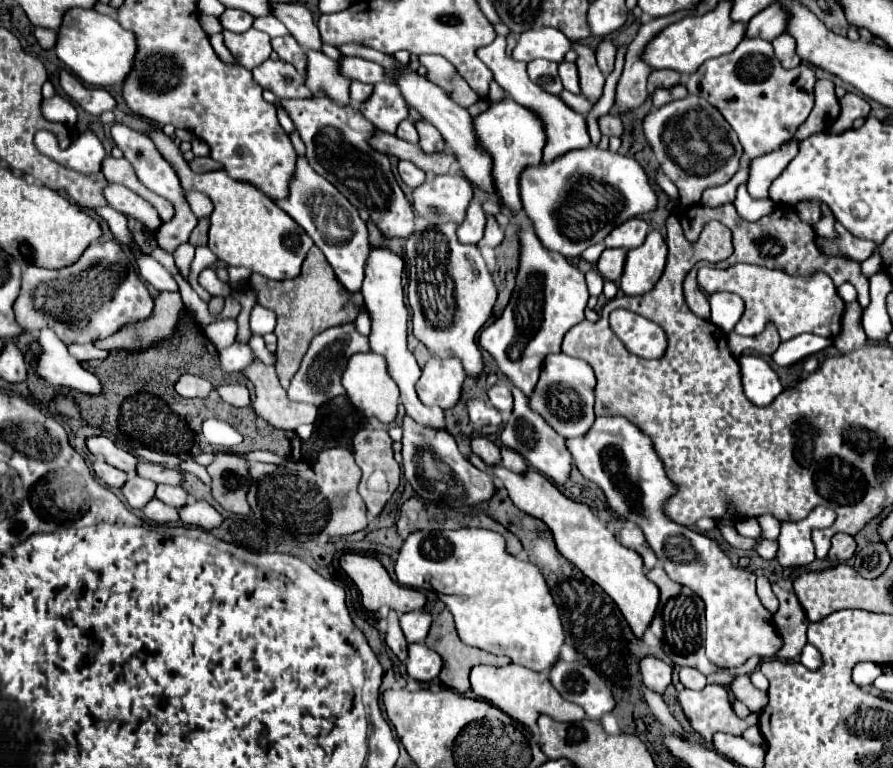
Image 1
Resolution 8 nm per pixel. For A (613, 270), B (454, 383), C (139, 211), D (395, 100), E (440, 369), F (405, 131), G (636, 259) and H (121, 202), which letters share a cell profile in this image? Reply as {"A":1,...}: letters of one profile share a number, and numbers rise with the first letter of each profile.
{"A":1,"B":2,"C":3,"D":4,"E":2,"F":5,"G":6,"H":3}

